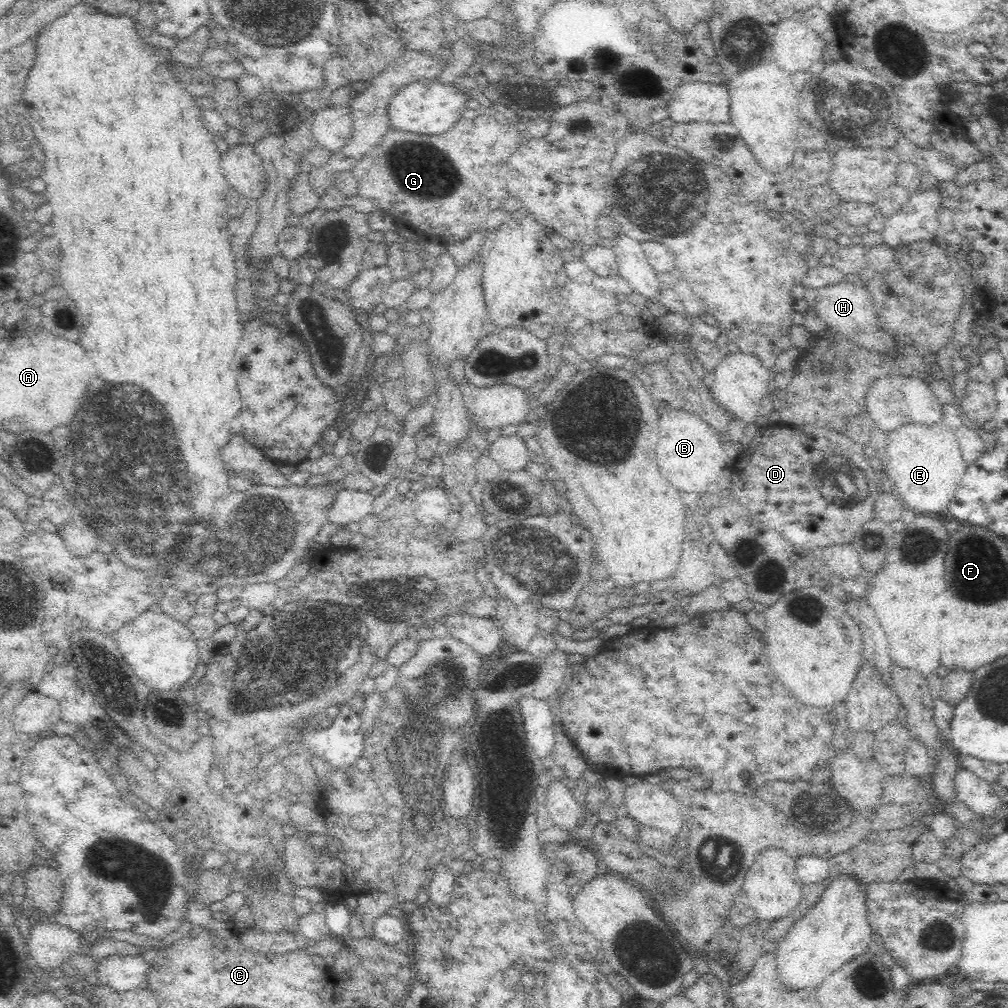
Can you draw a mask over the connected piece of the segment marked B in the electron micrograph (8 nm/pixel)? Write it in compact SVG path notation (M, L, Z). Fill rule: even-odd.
M687 408L660 416L660 440L656 446L656 454L662 476L680 492L714 492L726 466L726 454L716 432Z

